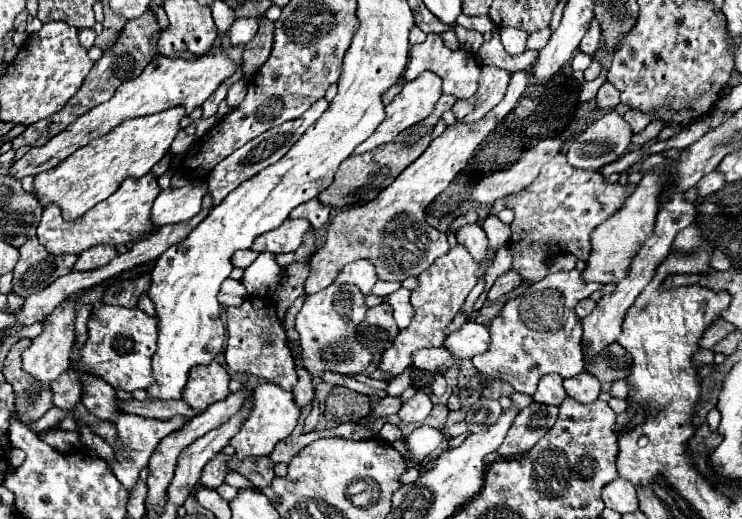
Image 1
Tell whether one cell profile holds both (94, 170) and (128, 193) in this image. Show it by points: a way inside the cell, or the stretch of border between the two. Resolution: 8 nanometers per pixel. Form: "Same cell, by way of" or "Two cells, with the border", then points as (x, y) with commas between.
Two cells, with the border (70, 220), (78, 219), (78, 217), (92, 209), (94, 205), (107, 199), (120, 188), (120, 185), (127, 178), (141, 179), (144, 175), (152, 173)

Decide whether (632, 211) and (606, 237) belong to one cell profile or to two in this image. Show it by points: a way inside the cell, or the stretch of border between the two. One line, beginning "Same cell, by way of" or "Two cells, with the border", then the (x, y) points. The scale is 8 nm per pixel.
Same cell, by way of (620, 227)

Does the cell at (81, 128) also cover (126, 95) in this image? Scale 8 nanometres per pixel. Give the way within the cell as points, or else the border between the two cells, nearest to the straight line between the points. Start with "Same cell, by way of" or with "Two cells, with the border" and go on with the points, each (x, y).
Same cell, by way of (87, 127)

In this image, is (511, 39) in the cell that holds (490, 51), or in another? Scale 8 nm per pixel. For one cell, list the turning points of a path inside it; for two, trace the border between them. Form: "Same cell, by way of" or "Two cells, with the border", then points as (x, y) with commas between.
Two cells, with the border (499, 28), (502, 45), (504, 45), (504, 49), (511, 56), (520, 56), (520, 54), (527, 50)

